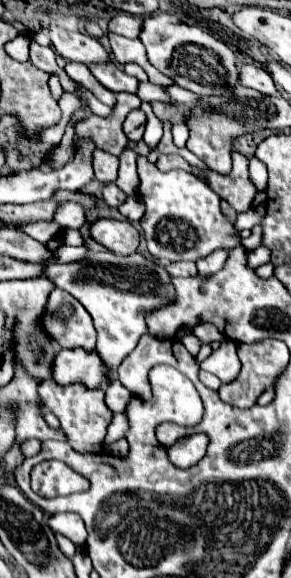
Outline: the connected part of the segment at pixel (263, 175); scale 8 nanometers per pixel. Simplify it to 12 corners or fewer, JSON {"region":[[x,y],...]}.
{"region":[[255,156],[249,176],[259,192],[267,188],[267,166]]}

